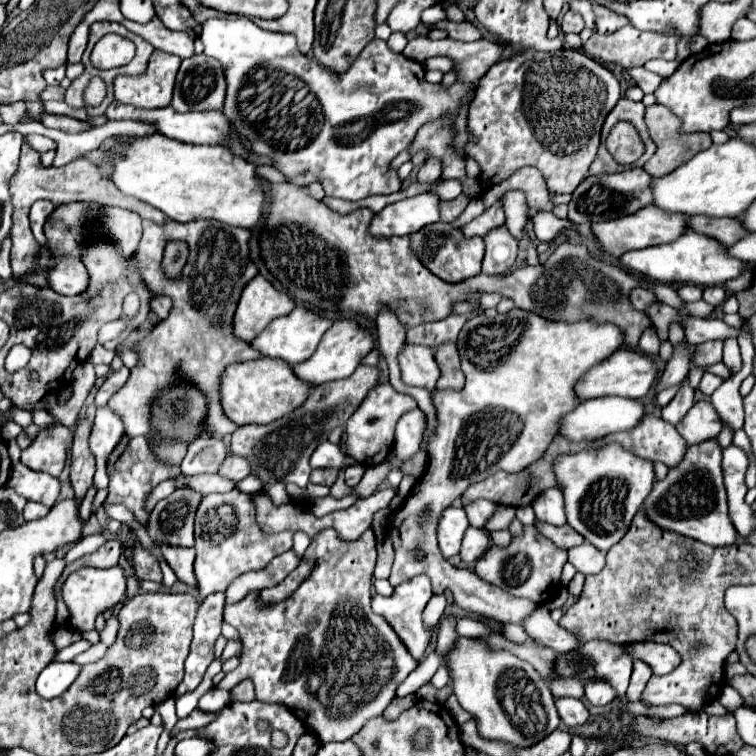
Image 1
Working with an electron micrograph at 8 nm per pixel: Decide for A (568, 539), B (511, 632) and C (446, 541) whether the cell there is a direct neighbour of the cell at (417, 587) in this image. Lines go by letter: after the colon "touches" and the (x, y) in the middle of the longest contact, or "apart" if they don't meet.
A: apart
B: apart
C: apart

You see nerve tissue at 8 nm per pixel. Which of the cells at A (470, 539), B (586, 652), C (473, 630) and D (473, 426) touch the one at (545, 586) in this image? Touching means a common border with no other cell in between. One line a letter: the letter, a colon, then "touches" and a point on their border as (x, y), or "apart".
A: touches (483, 554)
B: apart
C: apart
D: touches (503, 589)

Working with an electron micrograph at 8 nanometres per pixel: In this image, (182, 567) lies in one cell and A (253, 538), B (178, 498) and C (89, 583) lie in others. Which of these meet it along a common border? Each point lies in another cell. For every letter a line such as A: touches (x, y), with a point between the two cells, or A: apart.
A: touches (193, 568)
B: touches (176, 545)
C: apart

